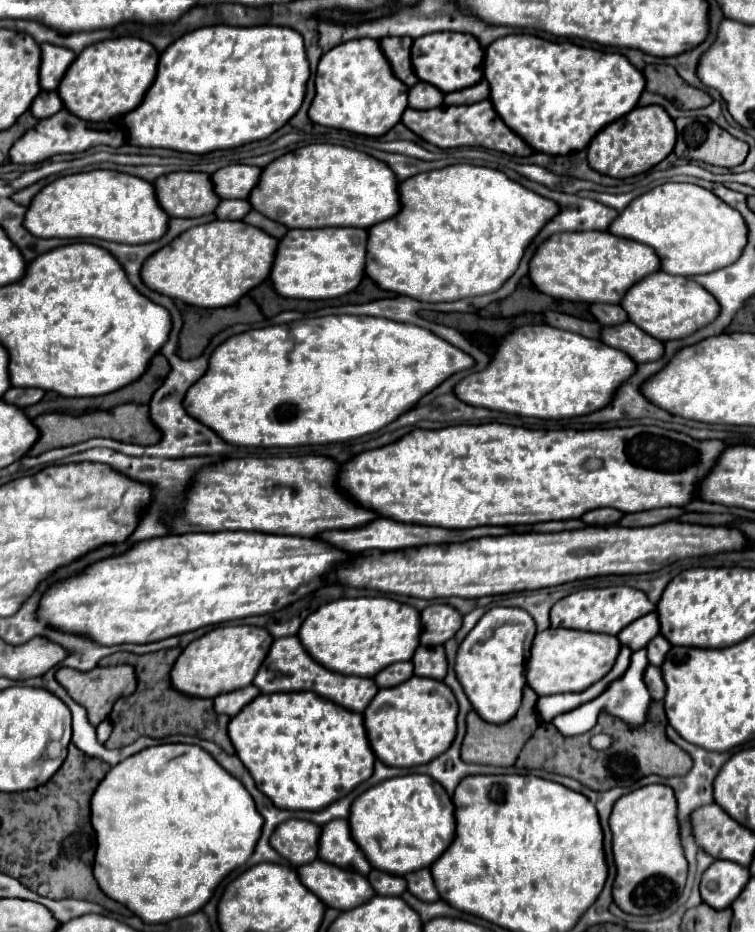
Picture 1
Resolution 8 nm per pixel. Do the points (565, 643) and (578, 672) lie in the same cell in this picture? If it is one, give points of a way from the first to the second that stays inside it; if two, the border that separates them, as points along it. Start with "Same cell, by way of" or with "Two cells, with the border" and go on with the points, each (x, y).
Same cell, by way of (574, 669)

